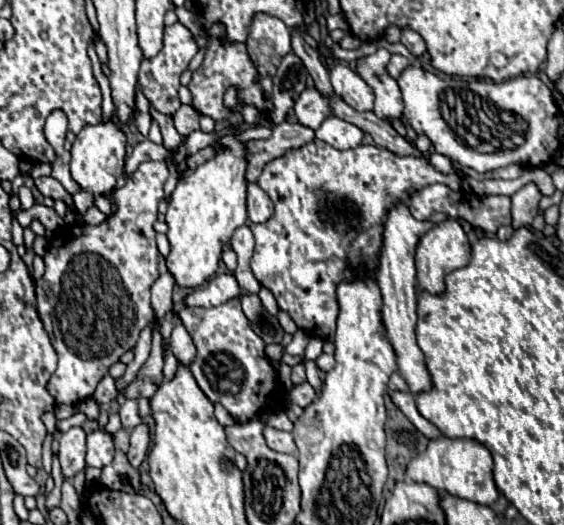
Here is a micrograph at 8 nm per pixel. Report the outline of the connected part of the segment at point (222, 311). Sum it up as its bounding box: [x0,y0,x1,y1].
[179,298,279,422]

